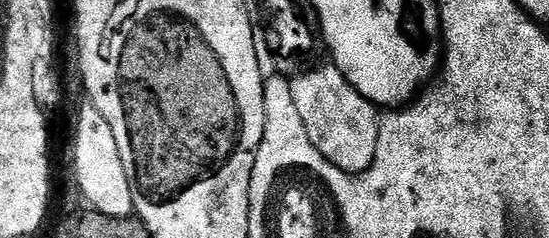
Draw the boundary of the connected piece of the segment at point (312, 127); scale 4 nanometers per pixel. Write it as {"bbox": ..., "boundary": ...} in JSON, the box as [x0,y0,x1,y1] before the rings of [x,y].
{"bbox":[291,63,379,175],"boundary":[[[326,63],[323,69],[318,68],[310,67],[299,72],[291,87],[292,99],[296,103],[296,111],[300,111],[308,138],[324,159],[340,167],[340,171],[355,175],[368,171],[376,159],[379,110],[350,85],[346,76],[333,64]]]}

